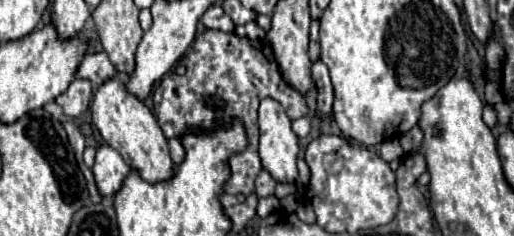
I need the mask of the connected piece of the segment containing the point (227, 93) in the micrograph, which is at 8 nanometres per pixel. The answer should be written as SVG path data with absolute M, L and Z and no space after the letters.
M207 29L201 35L195 37L191 49L187 55L181 57L181 65L187 69L185 75L165 75L159 83L159 87L153 93L153 111L157 115L159 127L163 129L165 137L181 137L189 125L195 127L215 127L217 119L231 119L233 115L241 117L245 127L247 127L247 135L249 135L249 145L243 153L237 153L229 159L229 167L231 167L231 177L225 183L225 191L231 195L251 195L255 191L255 177L261 173L261 161L259 161L259 153L257 153L257 107L259 101L263 97L279 97L279 101L291 101L291 119L299 119L305 117L309 113L307 101L303 95L299 95L299 91L295 91L291 85L287 85L287 81L283 81L283 75L279 71L279 65L275 61L273 49L267 41L267 47L263 43L263 49L259 43L249 41L247 37L239 37L235 33L223 33L223 31L213 31Z

